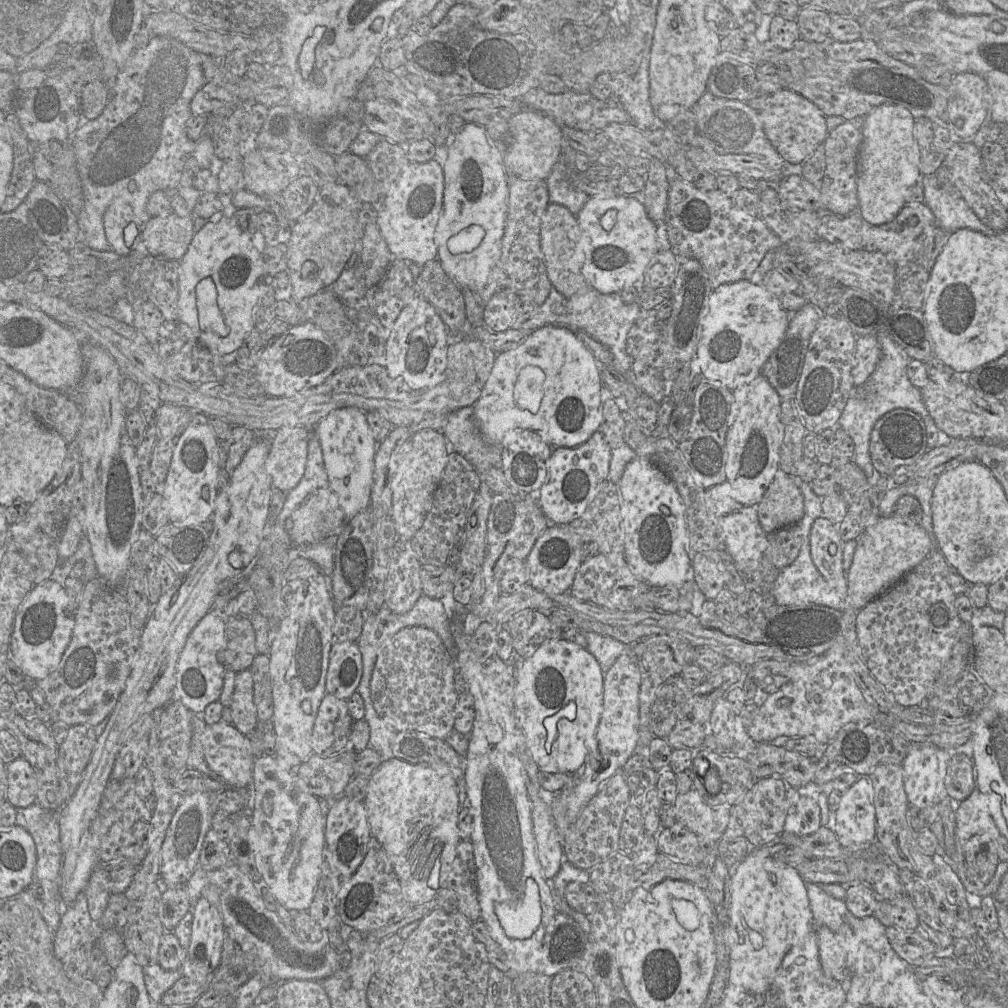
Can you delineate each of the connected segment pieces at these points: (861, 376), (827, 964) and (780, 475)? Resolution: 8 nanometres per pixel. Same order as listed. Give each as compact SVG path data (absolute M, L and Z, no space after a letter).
M869 334L857 337L851 371L855 387L863 385L875 370L880 357L881 348L876 335Z
M826 926L815 927L815 933L823 972L841 984L848 985L851 980L851 971L836 937Z
M778 469L757 505L759 523L767 534L797 524L804 513L802 493L793 478Z

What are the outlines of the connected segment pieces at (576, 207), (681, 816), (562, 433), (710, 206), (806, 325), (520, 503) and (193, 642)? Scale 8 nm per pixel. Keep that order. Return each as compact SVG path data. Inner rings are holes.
M565 148L546 179L549 202L566 207L573 215L577 215L589 199L573 182L573 157L576 152Z
M695 788L678 795L673 804L676 821L696 834L705 844L717 844L731 815L730 806L706 804Z
M548 324L532 331L526 337L526 339L516 348L509 349L501 353L497 353L492 371L485 386L482 389L479 399L471 406L466 407L473 407L474 420L476 421L478 429L490 444L500 444L502 448L502 446L506 442L506 439L511 435L514 435L515 433L522 430L532 430L536 432L544 442L548 443L552 447L574 448L586 442L594 432L599 430L600 424L602 422L602 399L601 399L602 386L603 386L602 378L600 371L595 363L595 357L593 353L587 348L587 346L577 337L575 331L563 325ZM529 365L539 367L545 374L545 380L543 383L543 397L540 401L539 410L537 413L532 413L528 410L523 410L519 408L514 400L514 388L518 375L525 366Z
M681 178L669 183L668 205L664 219L671 251L677 258L693 258L700 262L708 275L712 289L725 283L749 280L765 255L783 245L760 217L753 217L734 203L719 189L701 191Z
M807 302L798 311L790 313L789 324L783 341L771 353L761 369L761 374L768 380L781 399L795 397L811 335L822 315L824 314L821 314L817 307L810 302Z
M494 494L492 497L487 522L487 551L482 565L484 594L480 603L469 610L481 621L490 620L495 603L501 595L499 584L507 561L513 558L525 561L536 540L550 524L534 497L536 495L504 494Z
M211 610L198 622L189 634L180 653L177 670L174 698L180 700L193 714L203 714L207 705L218 701L222 693L226 667L221 661L221 653L226 648L226 621Z

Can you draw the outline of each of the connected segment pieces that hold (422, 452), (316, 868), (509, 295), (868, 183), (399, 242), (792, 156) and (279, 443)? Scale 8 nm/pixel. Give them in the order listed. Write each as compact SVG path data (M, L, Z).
M429 428L414 433L401 447L392 481L392 516L399 539L411 540L423 525L448 463L450 449L444 433Z
M260 756L255 757L252 773L252 791L253 791L253 813L251 818L251 828L250 828L250 840L253 843L253 853L256 861L257 868L261 873L264 881L268 885L270 891L276 897L276 899L286 907L292 917L298 915L300 911L308 911L313 897L318 885L319 879L321 877L322 871L324 870L325 862L325 824L326 824L326 812L331 804L331 801L319 800L317 797L309 793L305 783L298 777L295 770L290 770L286 768L277 759L276 756Z
M511 290L497 291L483 305L483 325L495 333L513 328L520 314L521 305L521 299Z
M880 105L864 117L857 162L857 212L868 224L891 222L906 204L906 192L921 180L914 125L915 118L899 105Z
M432 159L425 163L409 162L389 189L377 220L377 227L393 258L425 265L437 260L435 233L443 209L444 173Z
M781 89L770 94L764 108L758 113L766 137L781 157L791 164L802 164L825 140L826 116L814 103L794 91Z
M283 427L270 441L265 469L274 489L288 493L302 479L307 462L308 444L314 429Z

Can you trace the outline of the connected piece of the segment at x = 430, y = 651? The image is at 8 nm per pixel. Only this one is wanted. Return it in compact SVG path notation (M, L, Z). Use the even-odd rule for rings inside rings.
M412 626L400 630L380 649L371 679L371 699L377 714L396 732L418 731L445 740L454 729L454 708L458 699L455 690L455 656L431 629Z

